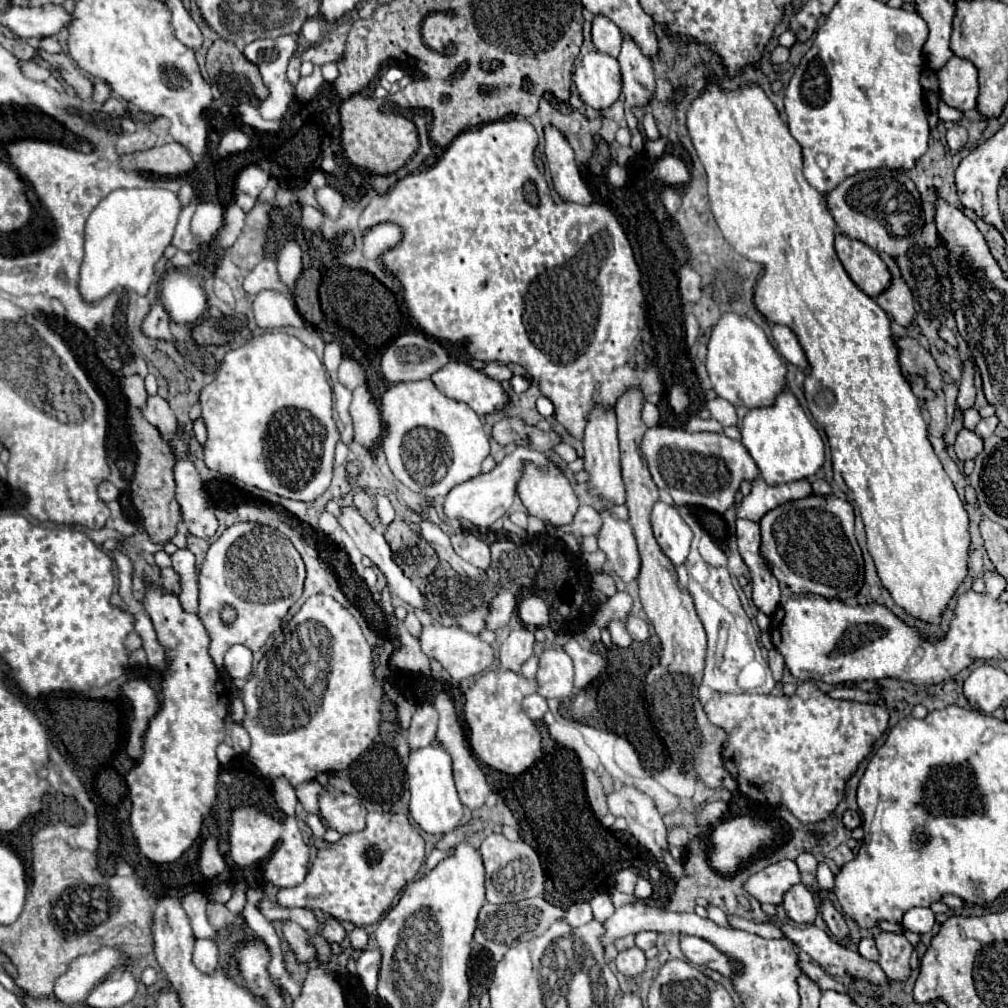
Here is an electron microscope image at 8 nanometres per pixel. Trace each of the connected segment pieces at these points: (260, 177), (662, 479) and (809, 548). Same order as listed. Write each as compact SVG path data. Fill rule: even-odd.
M251 164L240 173L238 181L235 185L235 198L241 193L246 193L250 197L259 197L262 189L264 189L272 177L268 172L264 171L259 165Z
M650 427L640 445L652 479L658 489L670 493L674 505L700 505L716 513L732 507L736 489L744 479L752 481L758 475L758 465L742 441L734 441L724 433L688 433L674 427Z
M816 495L788 501L786 505L778 505L778 509L768 511L760 519L762 529L762 547L760 555L766 561L766 565L772 569L774 577L788 585L792 593L804 595L804 593L816 593L830 599L846 599L854 597L864 581L864 561L860 547L854 537L854 509L846 499L840 499L836 495Z

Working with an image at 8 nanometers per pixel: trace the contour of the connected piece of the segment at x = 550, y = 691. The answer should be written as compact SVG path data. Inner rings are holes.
M548 649L548 651L544 651L540 655L540 665L538 665L536 679L540 683L538 693L542 697L546 697L546 699L550 699L550 697L554 697L554 699L570 697L572 691L574 691L574 665L570 661L570 655L564 649Z

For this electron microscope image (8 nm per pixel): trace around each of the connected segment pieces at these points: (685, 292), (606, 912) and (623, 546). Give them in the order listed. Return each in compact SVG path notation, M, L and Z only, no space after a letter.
M684 265L678 271L678 279L680 279L680 295L686 303L694 303L700 299L700 275L690 267Z
M606 893L596 895L590 901L590 905L592 905L592 911L594 911L594 919L596 921L604 921L604 917L610 917L612 915L612 901L610 901L610 897Z
M602 509L604 525L598 533L598 547L608 557L610 569L624 581L636 581L640 569L640 557L632 527L626 521L614 519L608 509Z

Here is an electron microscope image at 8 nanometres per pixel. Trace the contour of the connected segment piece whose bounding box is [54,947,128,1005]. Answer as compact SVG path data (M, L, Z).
M102 947L92 955L78 957L70 963L68 971L58 977L54 995L66 1005L84 1003L88 993L120 963L128 963L128 959L112 947Z

